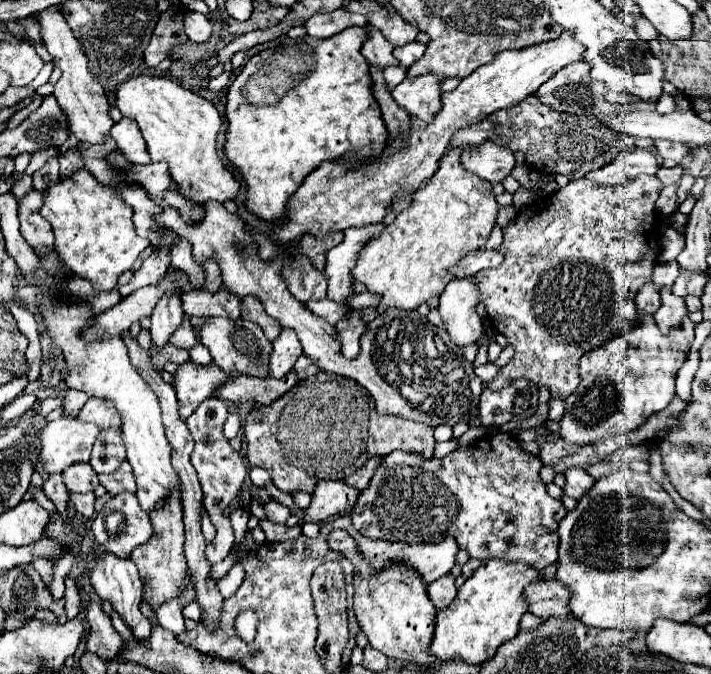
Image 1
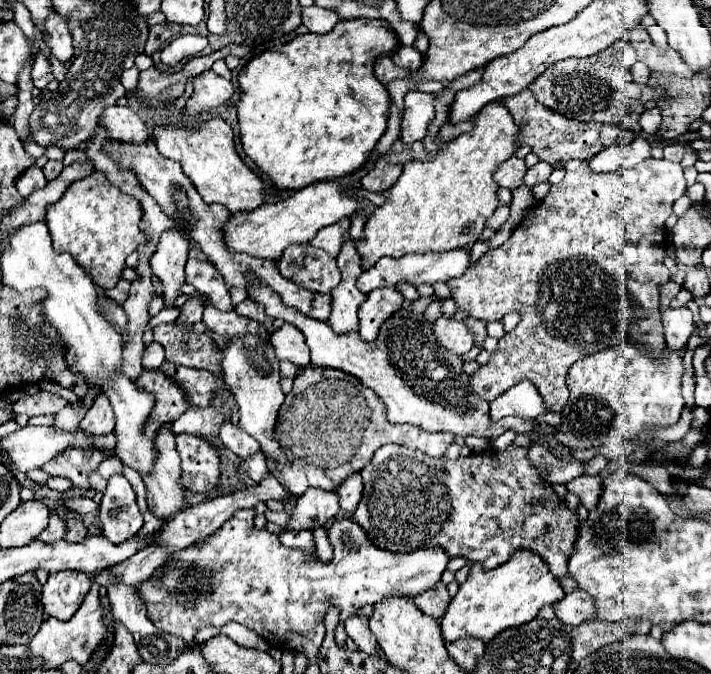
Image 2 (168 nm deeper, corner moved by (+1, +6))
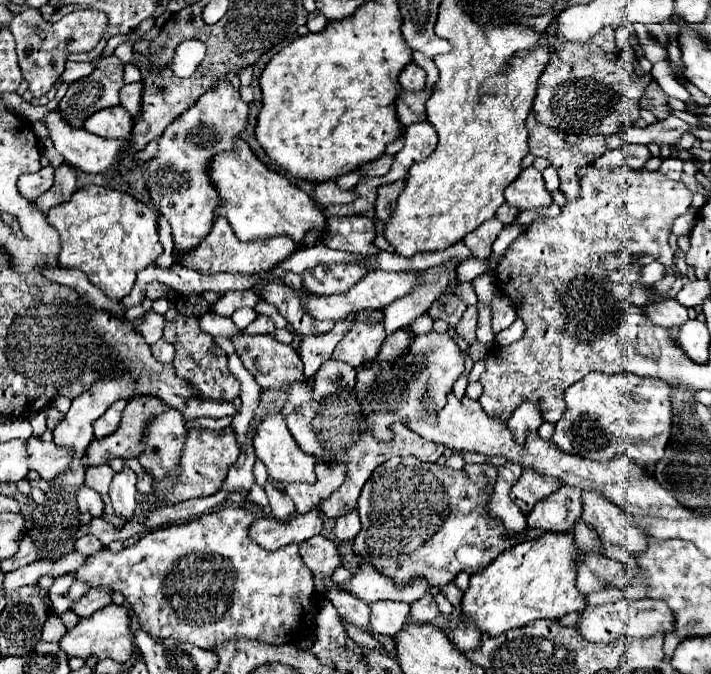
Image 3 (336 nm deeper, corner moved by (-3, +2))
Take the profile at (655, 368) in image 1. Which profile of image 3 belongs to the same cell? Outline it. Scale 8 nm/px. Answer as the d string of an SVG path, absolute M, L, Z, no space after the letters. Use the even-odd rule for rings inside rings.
M592 372L568 386L564 400L568 410L556 422L552 442L570 454L606 462L620 454L646 468L656 464L672 434L672 386L660 378L640 378L630 372Z

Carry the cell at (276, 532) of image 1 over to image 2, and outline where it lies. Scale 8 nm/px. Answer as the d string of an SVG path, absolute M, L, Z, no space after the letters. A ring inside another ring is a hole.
M302 530L302 532L284 532L284 534L280 534L280 540L282 540L284 546L300 548L300 550L306 552L306 554L316 552L312 530Z

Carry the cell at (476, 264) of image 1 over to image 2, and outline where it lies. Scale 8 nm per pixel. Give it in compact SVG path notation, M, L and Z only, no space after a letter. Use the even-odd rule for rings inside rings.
M448 250L448 252L428 252L428 254L406 254L400 260L392 260L392 258L380 258L372 268L364 270L358 280L356 286L362 294L368 294L376 288L382 286L396 286L396 284L412 284L412 286L420 286L420 284L434 284L434 282L448 282L460 274L464 274L464 270L468 268L470 262L470 254L464 250Z

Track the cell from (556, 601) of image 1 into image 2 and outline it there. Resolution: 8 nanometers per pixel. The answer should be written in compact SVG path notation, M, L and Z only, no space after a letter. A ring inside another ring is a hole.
M576 588L572 594L566 594L560 602L556 602L554 610L556 610L556 616L570 626L580 626L596 618L594 598L580 588Z

